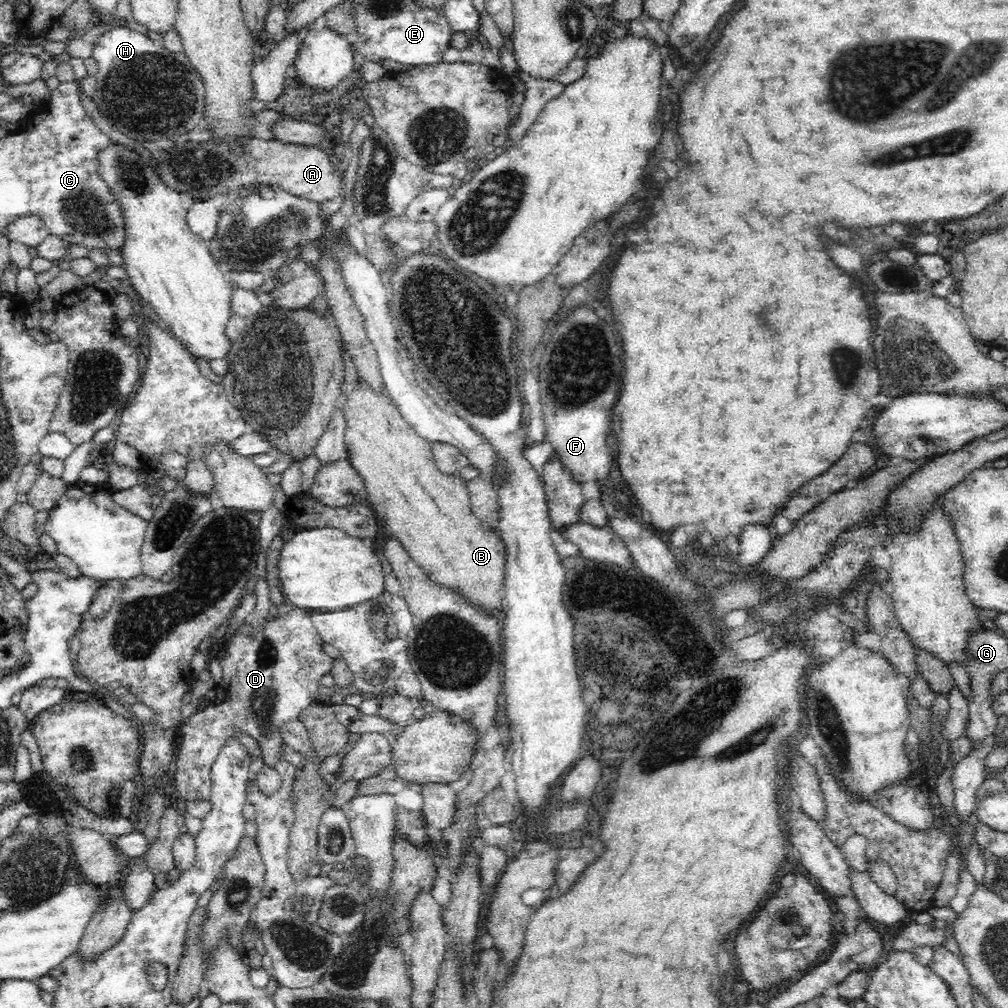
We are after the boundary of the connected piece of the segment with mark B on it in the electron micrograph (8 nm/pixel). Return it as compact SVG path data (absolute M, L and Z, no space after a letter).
M321 254L317 263L326 290L323 298L334 313L334 319L342 335L346 350L352 358L361 379L345 388L342 396L346 396L346 452L350 453L352 465L356 467L360 477L364 479L367 489L365 501L377 514L377 518L383 525L388 526L392 538L398 539L403 549L412 557L412 561L420 566L430 582L435 582L441 588L447 588L459 596L461 600L475 606L479 612L487 612L498 616L502 610L502 588L506 577L506 545L498 538L497 529L490 529L472 513L469 493L466 487L467 481L458 474L446 474L435 463L435 458L430 442L422 438L405 416L397 409L398 402L391 398L387 392L384 379L382 378L381 366L374 346L368 338L365 321L359 309L346 288L343 276L339 272L339 266L333 256Z

